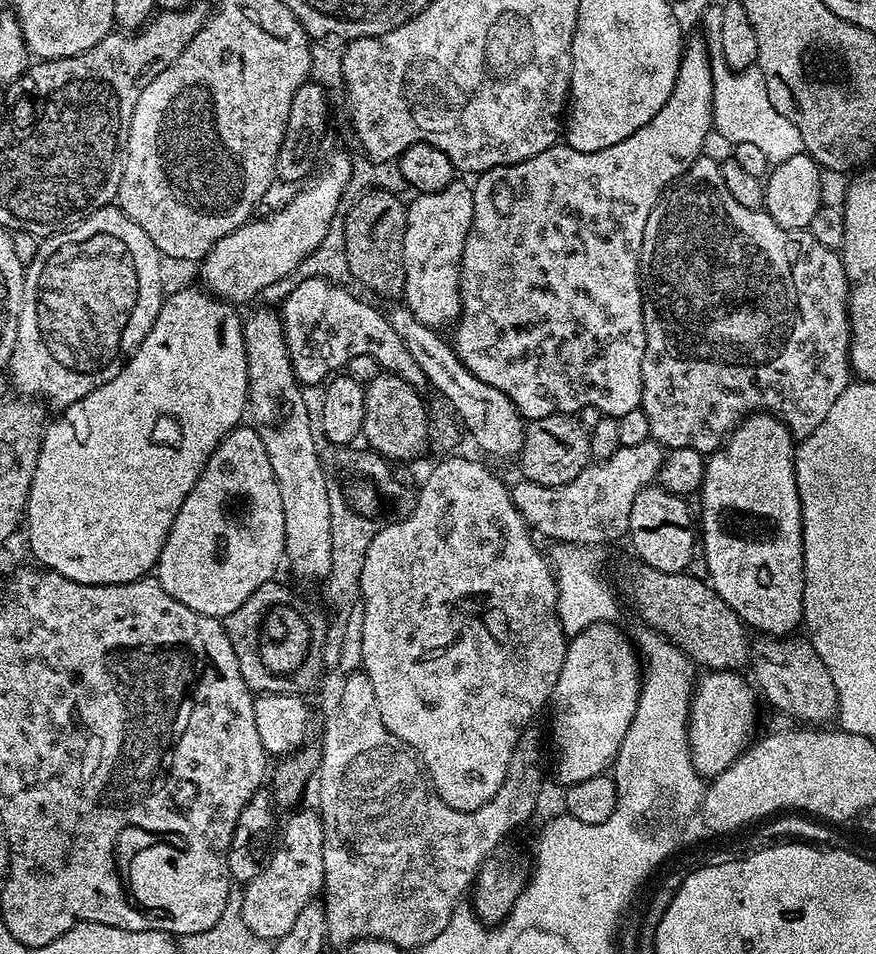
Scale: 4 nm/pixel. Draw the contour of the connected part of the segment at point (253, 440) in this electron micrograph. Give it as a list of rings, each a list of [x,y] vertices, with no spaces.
[[[241,426],[216,447],[194,490],[190,490],[186,502],[182,502],[162,546],[154,576],[160,581],[162,590],[166,590],[170,598],[178,598],[182,606],[190,606],[190,610],[198,614],[223,618],[238,610],[258,586],[269,583],[280,564],[282,568],[285,538],[282,498],[278,495],[274,470],[270,470],[270,458],[266,458],[266,446],[262,446],[262,438],[258,438],[255,428]]]

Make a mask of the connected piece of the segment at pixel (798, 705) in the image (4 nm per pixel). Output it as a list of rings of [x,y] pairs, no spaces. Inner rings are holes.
[[[757,635],[750,644],[751,668],[753,676],[751,679],[759,695],[763,699],[765,696],[778,711],[800,720],[796,722],[801,725],[828,726],[831,725],[828,724],[831,720],[833,723],[837,719],[840,703],[838,694],[834,690],[834,678],[830,678],[830,670],[826,670],[826,662],[818,658],[812,641],[803,635]]]

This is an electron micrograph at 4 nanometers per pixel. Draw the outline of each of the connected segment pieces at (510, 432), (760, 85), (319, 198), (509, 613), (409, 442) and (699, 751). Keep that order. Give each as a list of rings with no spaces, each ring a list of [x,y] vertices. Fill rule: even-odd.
[[[393,305],[387,313],[394,332],[398,334],[407,350],[413,355],[414,362],[422,368],[425,381],[440,392],[454,408],[453,413],[457,416],[463,429],[472,436],[475,444],[484,452],[492,456],[519,457],[521,446],[524,444],[524,429],[526,421],[520,411],[502,394],[497,387],[482,382],[458,358],[453,345],[440,336],[437,329],[425,326],[418,322],[407,305]]]
[[[716,54],[712,56],[712,81],[712,127],[715,135],[720,135],[724,140],[732,140],[733,145],[750,142],[753,146],[759,146],[772,166],[786,162],[794,158],[794,154],[804,151],[798,126],[774,110],[774,102],[770,102],[759,67],[737,70],[729,66],[723,56]]]
[[[344,152],[330,153],[328,168],[318,172],[311,177],[312,184],[305,183],[305,188],[269,220],[249,219],[238,230],[226,234],[226,238],[219,240],[199,261],[200,276],[205,284],[203,287],[213,297],[226,300],[233,306],[241,306],[247,300],[254,299],[259,292],[266,291],[271,284],[286,279],[312,255],[341,211],[340,199],[344,196],[344,187],[354,180],[352,160]]]
[[[452,456],[452,457],[450,457],[450,458],[449,458],[449,460],[444,460],[444,461],[442,461],[442,462],[441,462],[441,464],[436,464],[436,465],[434,465],[434,466],[433,466],[433,468],[432,468],[432,473],[430,473],[430,474],[429,474],[429,476],[428,476],[428,481],[426,481],[426,482],[425,482],[425,484],[424,484],[424,489],[422,489],[422,490],[421,490],[421,488],[420,488],[420,489],[419,489],[419,492],[418,492],[418,495],[417,495],[417,498],[416,498],[416,505],[415,505],[415,506],[414,506],[414,510],[413,510],[413,513],[412,513],[412,514],[410,514],[410,515],[409,515],[409,516],[407,516],[407,517],[405,517],[405,518],[404,518],[404,519],[399,519],[399,518],[396,518],[396,519],[393,519],[393,521],[394,521],[394,522],[393,522],[393,524],[388,524],[388,525],[386,525],[386,526],[385,526],[385,528],[380,528],[380,527],[377,527],[377,528],[376,528],[376,529],[375,529],[375,531],[373,531],[373,533],[372,533],[372,535],[371,535],[371,540],[370,540],[370,542],[369,542],[369,546],[368,546],[368,548],[367,548],[367,550],[366,550],[366,556],[365,556],[365,562],[364,562],[364,563],[362,563],[362,572],[361,572],[361,580],[360,580],[360,599],[361,599],[361,601],[362,601],[362,605],[363,605],[363,612],[364,612],[364,621],[363,621],[363,622],[362,622],[362,660],[363,660],[363,665],[362,665],[362,670],[363,670],[363,671],[364,671],[364,673],[366,673],[366,675],[367,675],[367,676],[368,676],[368,677],[369,677],[369,678],[370,678],[370,686],[374,686],[374,699],[375,699],[375,700],[376,700],[376,701],[378,701],[378,714],[382,714],[382,722],[386,722],[386,730],[390,730],[390,734],[394,734],[394,735],[395,735],[395,736],[397,736],[397,737],[398,737],[398,738],[402,738],[402,742],[403,742],[403,743],[404,743],[404,744],[407,744],[407,745],[408,745],[408,747],[409,747],[409,748],[411,748],[411,749],[412,749],[412,751],[413,751],[413,752],[415,752],[415,753],[416,753],[416,755],[417,755],[417,756],[419,756],[419,757],[420,757],[420,763],[421,763],[421,764],[423,764],[423,765],[424,765],[424,770],[425,770],[425,772],[427,772],[427,773],[428,773],[428,778],[429,778],[429,780],[431,780],[431,782],[432,782],[432,784],[433,784],[433,785],[434,785],[434,787],[435,787],[435,788],[436,788],[436,793],[438,793],[438,794],[439,794],[439,796],[440,796],[440,797],[441,797],[441,798],[442,798],[442,802],[446,802],[446,803],[447,803],[447,804],[449,804],[449,805],[450,805],[450,806],[454,806],[454,810],[462,810],[462,811],[463,811],[463,812],[469,812],[469,811],[470,811],[470,810],[478,810],[478,806],[486,806],[486,802],[490,802],[490,798],[494,798],[494,794],[498,794],[498,786],[502,786],[502,782],[503,782],[503,781],[504,781],[504,779],[505,779],[505,778],[506,778],[506,774],[507,774],[507,773],[508,773],[508,767],[509,767],[509,766],[510,766],[510,756],[511,756],[511,754],[512,754],[512,753],[513,753],[513,751],[514,751],[514,746],[516,746],[516,745],[517,745],[517,743],[518,743],[518,741],[519,741],[519,740],[520,740],[520,738],[521,738],[521,736],[523,736],[523,734],[524,734],[524,729],[525,729],[525,728],[527,728],[527,727],[529,727],[529,725],[531,725],[531,724],[532,724],[532,723],[533,723],[533,721],[532,721],[532,719],[534,719],[534,718],[535,718],[535,716],[536,716],[536,715],[538,715],[538,714],[539,714],[539,712],[540,712],[540,711],[542,711],[542,710],[543,710],[543,708],[544,708],[544,711],[545,711],[545,708],[546,708],[546,705],[547,705],[547,704],[548,704],[548,703],[549,703],[549,701],[551,701],[551,698],[552,698],[552,691],[553,691],[553,690],[554,690],[554,686],[555,686],[555,685],[556,685],[556,683],[557,683],[557,682],[558,682],[558,674],[562,674],[562,662],[563,662],[563,661],[564,661],[564,659],[565,659],[565,658],[566,658],[566,650],[567,650],[567,649],[568,649],[568,640],[567,640],[567,639],[566,639],[566,633],[565,633],[565,630],[564,630],[564,628],[563,628],[563,626],[561,626],[561,624],[560,624],[560,615],[559,615],[559,614],[557,614],[557,612],[556,612],[556,578],[555,578],[555,575],[554,575],[554,569],[553,569],[553,567],[552,567],[552,565],[551,565],[551,563],[549,563],[549,561],[548,561],[548,560],[547,560],[547,559],[546,559],[546,556],[545,556],[545,553],[544,553],[544,556],[543,556],[543,554],[542,554],[542,553],[540,553],[540,552],[539,552],[539,550],[538,550],[538,549],[536,549],[536,548],[535,548],[535,546],[534,546],[534,545],[532,545],[532,539],[534,539],[534,536],[533,536],[533,533],[532,533],[532,532],[531,532],[531,531],[530,531],[530,529],[529,529],[529,527],[528,527],[528,523],[526,523],[526,521],[525,521],[525,520],[524,520],[524,519],[523,519],[523,518],[522,518],[522,514],[521,514],[521,513],[520,513],[520,511],[518,511],[518,509],[516,509],[516,507],[515,507],[515,506],[514,506],[514,504],[513,504],[513,502],[512,502],[512,494],[511,494],[511,491],[510,491],[510,488],[509,488],[509,485],[508,485],[508,484],[507,484],[507,483],[506,483],[506,484],[505,484],[505,485],[504,485],[504,484],[503,484],[503,482],[502,482],[502,481],[500,481],[500,480],[499,480],[499,478],[498,478],[498,477],[496,477],[496,476],[495,476],[495,474],[494,474],[494,473],[492,473],[492,472],[491,472],[491,470],[490,470],[490,469],[488,469],[488,468],[487,468],[487,466],[486,466],[486,465],[484,465],[484,464],[479,464],[479,462],[478,462],[478,461],[476,461],[476,460],[467,460],[467,458],[466,458],[466,457],[464,457],[464,456]],[[380,580],[448,580],[448,584],[432,584],[432,588],[428,588],[428,592],[416,592],[416,596],[412,596],[412,592],[408,592],[408,588],[404,588],[404,584],[396,584],[396,592],[392,592],[392,616],[384,616],[384,608],[380,608]]]
[[[381,371],[364,389],[363,439],[368,439],[367,447],[379,452],[389,462],[396,460],[416,460],[430,444],[430,416],[424,410],[421,393],[393,372]]]
[[[708,670],[695,681],[692,702],[688,706],[688,749],[699,776],[711,778],[722,774],[722,770],[731,766],[753,743],[758,696],[753,685],[740,675],[736,670]]]

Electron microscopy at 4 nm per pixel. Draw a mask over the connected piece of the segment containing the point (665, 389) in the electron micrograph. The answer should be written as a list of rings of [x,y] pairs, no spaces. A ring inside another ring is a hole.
[[[701,154],[700,157],[681,174],[679,180],[665,191],[664,195],[660,197],[660,201],[654,206],[654,210],[650,210],[650,218],[646,218],[646,234],[642,234],[642,250],[640,251],[640,290],[644,294],[646,350],[642,354],[642,398],[640,399],[640,407],[643,408],[646,414],[646,422],[650,422],[651,439],[655,440],[656,443],[665,450],[689,448],[690,450],[698,450],[705,454],[711,454],[723,445],[724,441],[728,439],[728,435],[736,429],[737,424],[739,424],[744,417],[750,416],[754,412],[767,412],[773,416],[777,416],[777,418],[789,428],[793,437],[803,438],[809,436],[810,434],[814,434],[814,430],[818,430],[818,425],[822,423],[822,418],[826,418],[827,412],[830,411],[830,406],[834,406],[834,402],[838,402],[838,394],[842,394],[842,390],[846,390],[850,383],[850,361],[848,358],[848,350],[852,346],[852,323],[848,320],[848,297],[850,295],[850,289],[844,270],[844,261],[841,260],[839,251],[832,251],[826,246],[822,246],[822,243],[818,242],[818,239],[814,238],[808,230],[783,228],[782,226],[778,226],[778,222],[774,222],[774,218],[770,218],[768,212],[741,206],[738,201],[730,195],[730,190],[726,190],[726,182],[722,179],[722,170],[720,166],[721,161],[719,159],[711,160],[708,154]]]

